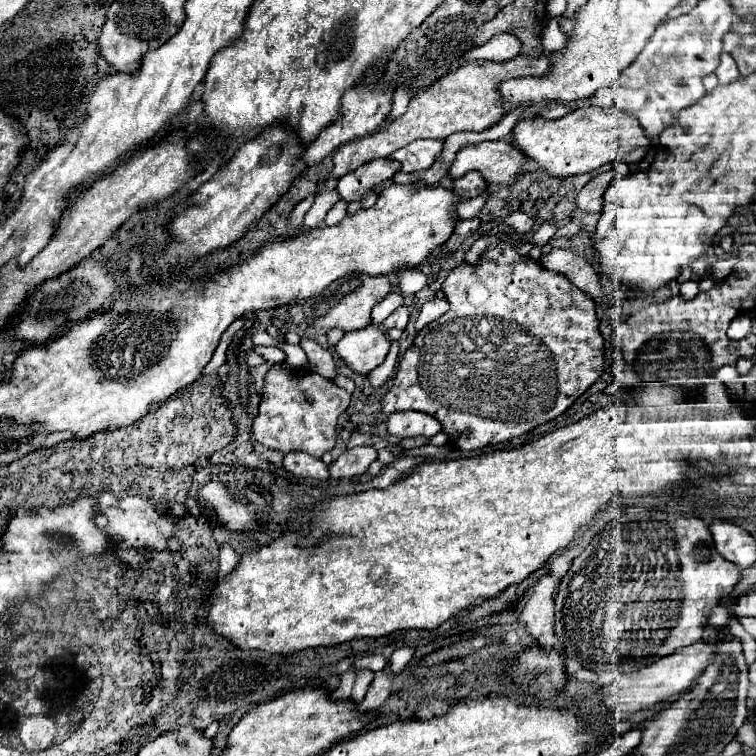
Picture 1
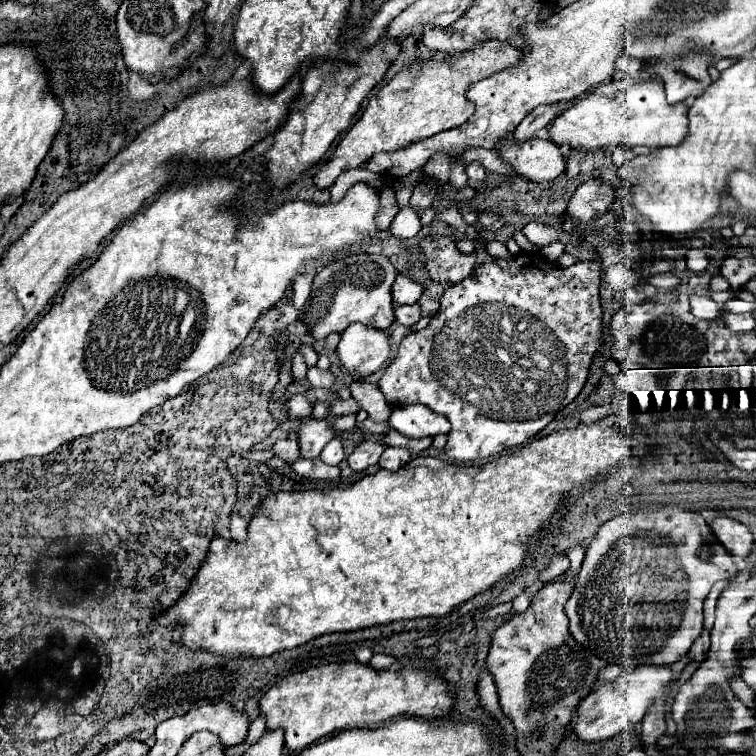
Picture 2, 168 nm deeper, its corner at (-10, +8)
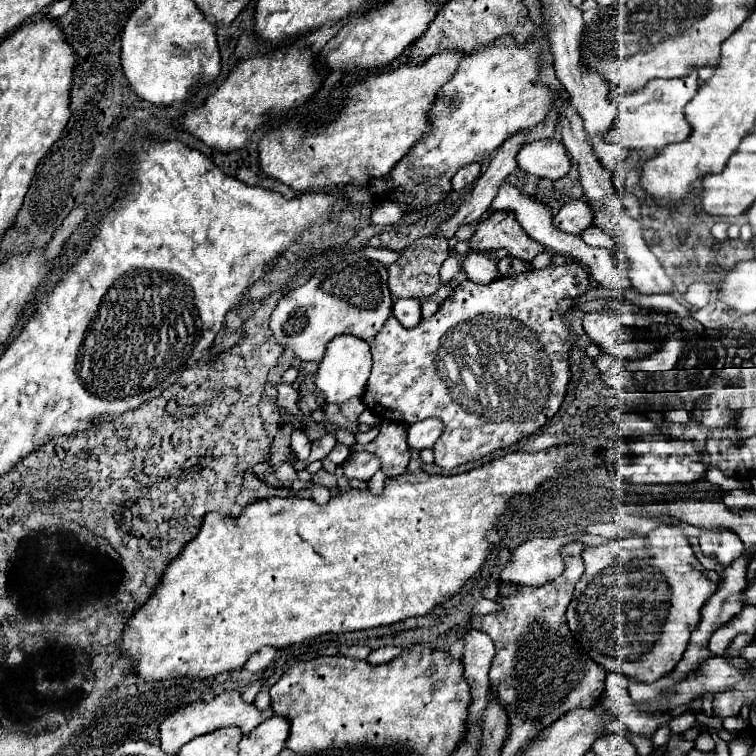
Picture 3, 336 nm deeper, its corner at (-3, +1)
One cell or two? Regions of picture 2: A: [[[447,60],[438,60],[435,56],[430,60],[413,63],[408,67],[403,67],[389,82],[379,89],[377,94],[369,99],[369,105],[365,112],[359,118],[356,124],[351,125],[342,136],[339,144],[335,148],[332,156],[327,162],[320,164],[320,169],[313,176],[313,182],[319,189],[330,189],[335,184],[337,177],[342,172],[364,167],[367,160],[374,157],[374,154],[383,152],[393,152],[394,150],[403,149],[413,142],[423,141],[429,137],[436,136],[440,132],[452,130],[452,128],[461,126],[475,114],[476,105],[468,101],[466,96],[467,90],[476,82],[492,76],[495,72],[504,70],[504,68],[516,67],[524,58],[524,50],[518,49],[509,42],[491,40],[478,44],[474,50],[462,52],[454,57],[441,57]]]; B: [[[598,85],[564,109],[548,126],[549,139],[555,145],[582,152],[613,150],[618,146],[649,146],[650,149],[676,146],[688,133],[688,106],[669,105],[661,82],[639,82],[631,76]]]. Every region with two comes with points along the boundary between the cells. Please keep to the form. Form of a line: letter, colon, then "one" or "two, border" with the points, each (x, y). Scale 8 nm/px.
A: one
B: one

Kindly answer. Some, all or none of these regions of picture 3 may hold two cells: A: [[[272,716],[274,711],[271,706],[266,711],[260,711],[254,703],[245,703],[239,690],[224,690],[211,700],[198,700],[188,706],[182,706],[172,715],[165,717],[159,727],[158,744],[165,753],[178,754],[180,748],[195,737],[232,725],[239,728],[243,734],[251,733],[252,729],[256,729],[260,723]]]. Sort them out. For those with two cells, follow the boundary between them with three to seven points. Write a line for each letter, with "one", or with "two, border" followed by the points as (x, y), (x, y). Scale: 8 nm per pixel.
A: one

